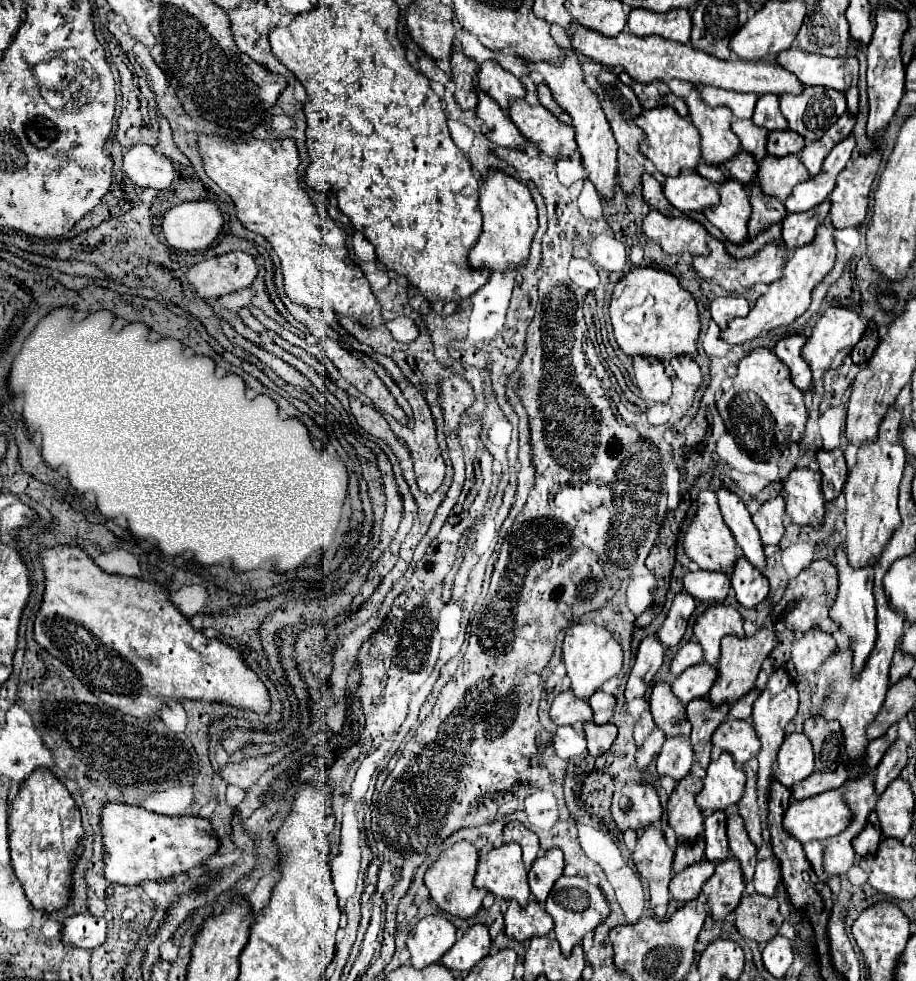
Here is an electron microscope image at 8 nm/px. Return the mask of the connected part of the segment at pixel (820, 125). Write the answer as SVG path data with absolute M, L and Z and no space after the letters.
M803 87L803 93L787 93L779 97L781 113L789 129L805 141L817 141L847 111L843 93L823 87Z

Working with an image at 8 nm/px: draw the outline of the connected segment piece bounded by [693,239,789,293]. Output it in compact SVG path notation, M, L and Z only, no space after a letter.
M717 239L709 241L711 253L705 257L693 257L693 269L703 277L703 279L715 279L725 291L729 293L737 293L741 289L749 289L755 283L773 283L779 277L783 277L783 265L787 261L789 249L783 243L771 243L765 245L763 249L759 249L759 253L755 253L755 257L745 257L745 259L737 259L731 257L729 253L725 253L725 245Z

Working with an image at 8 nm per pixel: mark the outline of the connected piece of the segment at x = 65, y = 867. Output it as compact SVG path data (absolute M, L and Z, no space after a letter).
M37 769L23 781L9 813L9 847L17 879L33 907L57 911L69 903L71 869L83 851L85 831L71 793L49 769Z

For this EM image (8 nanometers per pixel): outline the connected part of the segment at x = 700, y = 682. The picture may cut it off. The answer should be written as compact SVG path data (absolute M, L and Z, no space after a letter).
M707 663L691 665L691 669L685 669L673 681L673 693L679 697L681 703L689 703L691 699L705 697L709 693L711 685L715 683L715 677L717 677L715 667L711 667Z

